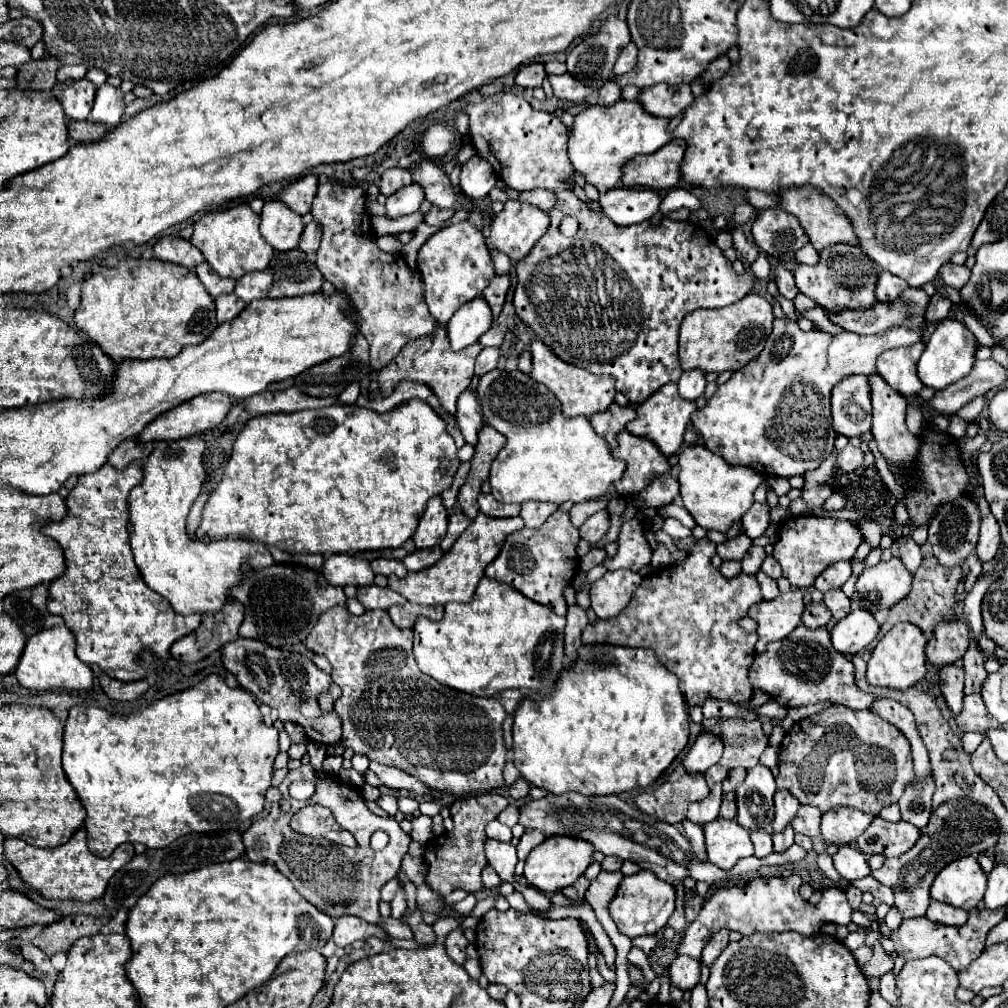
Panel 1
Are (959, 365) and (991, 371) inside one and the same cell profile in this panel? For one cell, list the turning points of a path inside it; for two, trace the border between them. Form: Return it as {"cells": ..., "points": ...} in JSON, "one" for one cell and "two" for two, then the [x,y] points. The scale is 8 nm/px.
{"cells":"two","points":[[937,391],[944,390],[947,386],[967,376],[973,369],[976,360]]}

